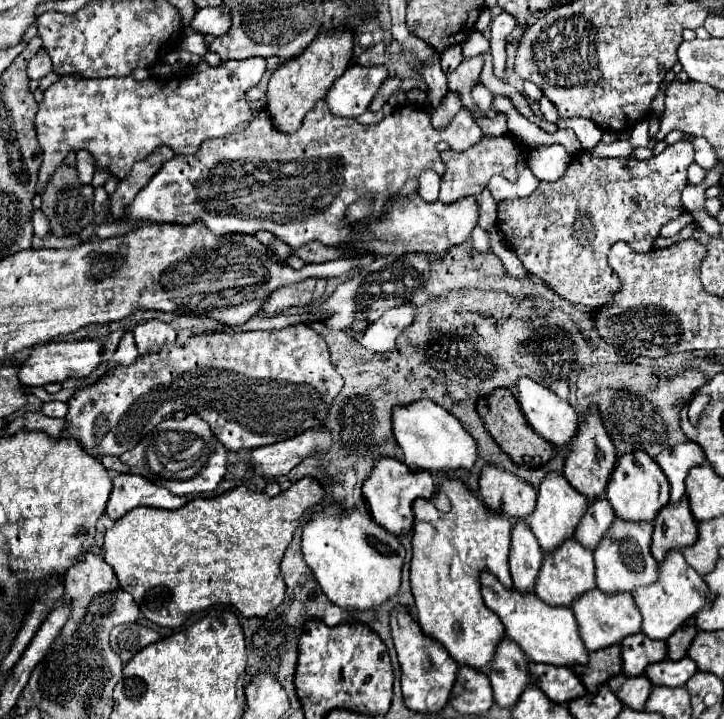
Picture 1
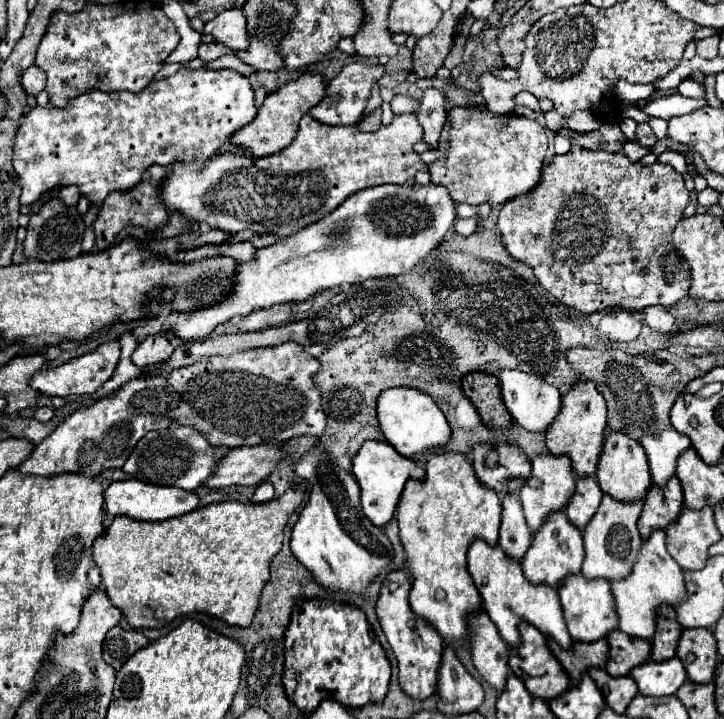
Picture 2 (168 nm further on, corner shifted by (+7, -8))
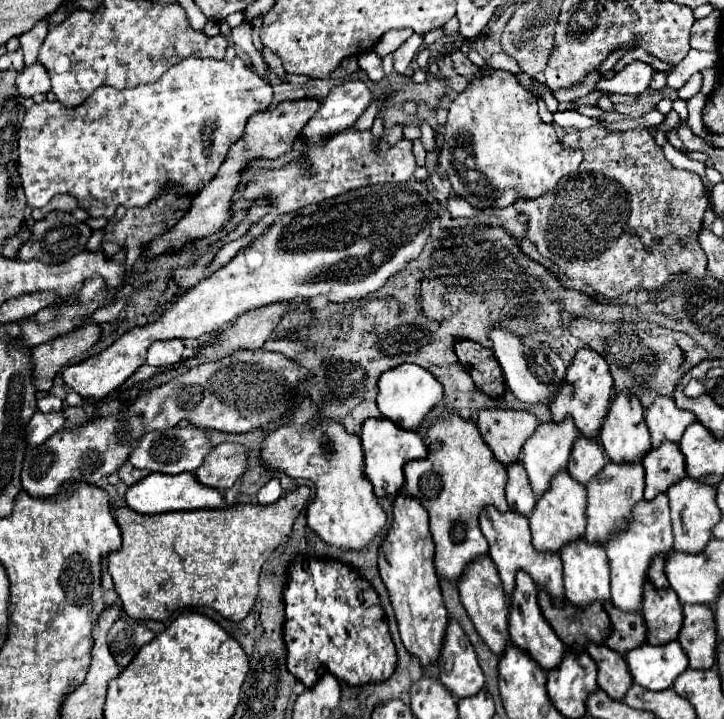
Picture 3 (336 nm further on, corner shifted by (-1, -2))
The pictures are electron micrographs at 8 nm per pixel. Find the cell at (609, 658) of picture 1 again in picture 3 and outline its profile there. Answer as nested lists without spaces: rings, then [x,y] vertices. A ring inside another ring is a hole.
[[[546,593],[538,595],[540,609],[558,635],[558,639],[574,653],[582,653],[588,643],[602,645],[610,635],[610,619],[602,605],[590,605],[590,609],[554,609]]]

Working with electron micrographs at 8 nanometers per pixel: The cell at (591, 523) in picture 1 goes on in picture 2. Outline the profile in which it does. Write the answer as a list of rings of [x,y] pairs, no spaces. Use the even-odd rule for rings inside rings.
[[[594,477],[576,479],[576,491],[570,497],[570,503],[566,505],[566,515],[576,527],[584,529],[594,511],[598,509],[600,499],[602,499],[602,489],[598,487],[598,481]]]

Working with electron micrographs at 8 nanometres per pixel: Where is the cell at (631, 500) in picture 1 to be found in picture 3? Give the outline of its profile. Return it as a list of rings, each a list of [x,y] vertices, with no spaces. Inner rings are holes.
[[[616,393],[600,431],[600,445],[612,463],[642,463],[642,459],[650,453],[650,431],[644,423],[644,409],[636,397]]]

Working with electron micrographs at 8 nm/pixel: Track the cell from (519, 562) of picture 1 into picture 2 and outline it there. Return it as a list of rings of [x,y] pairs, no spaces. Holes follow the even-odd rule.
[[[518,495],[502,497],[502,525],[500,525],[502,549],[510,557],[520,561],[526,549],[530,547],[530,541],[532,541],[532,531],[526,525]]]

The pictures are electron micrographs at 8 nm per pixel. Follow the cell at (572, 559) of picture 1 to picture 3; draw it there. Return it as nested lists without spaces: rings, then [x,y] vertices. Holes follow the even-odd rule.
[[[562,473],[558,477],[554,477],[554,483],[550,485],[550,489],[544,493],[542,499],[538,499],[536,509],[532,513],[530,521],[530,529],[532,529],[532,545],[536,551],[542,553],[560,553],[560,549],[572,541],[578,541],[584,537],[586,533],[586,489],[582,485],[578,485],[568,473]]]

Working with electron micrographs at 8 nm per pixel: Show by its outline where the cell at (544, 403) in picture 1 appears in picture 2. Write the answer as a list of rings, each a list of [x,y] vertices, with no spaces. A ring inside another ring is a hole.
[[[502,369],[498,373],[498,379],[500,379],[504,405],[510,411],[512,419],[528,431],[534,431],[534,433],[546,431],[548,425],[560,413],[560,393],[558,393],[558,389],[554,385],[546,383],[542,377],[532,375],[532,373],[524,373],[524,371],[518,371],[518,369]]]

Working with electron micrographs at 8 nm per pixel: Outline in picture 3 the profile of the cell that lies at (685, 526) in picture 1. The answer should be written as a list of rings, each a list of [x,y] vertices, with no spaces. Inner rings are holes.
[[[666,443],[658,449],[652,449],[642,465],[646,471],[646,501],[652,501],[660,493],[666,493],[674,483],[686,477],[686,461],[678,445]]]

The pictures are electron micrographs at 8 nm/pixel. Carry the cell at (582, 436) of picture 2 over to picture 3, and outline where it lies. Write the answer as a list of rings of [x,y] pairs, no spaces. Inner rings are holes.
[[[580,349],[574,355],[574,361],[566,371],[566,377],[562,381],[562,391],[550,403],[552,421],[562,423],[566,417],[572,417],[578,431],[586,439],[596,439],[602,429],[602,423],[608,415],[610,399],[612,399],[612,375],[608,371],[608,363],[598,353],[594,353],[590,349]]]

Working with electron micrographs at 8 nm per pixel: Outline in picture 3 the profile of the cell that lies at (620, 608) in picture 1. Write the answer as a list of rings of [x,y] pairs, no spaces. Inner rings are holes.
[[[586,539],[574,541],[574,543],[566,545],[566,549],[562,549],[560,557],[564,563],[566,599],[574,607],[588,607],[592,603],[608,603],[610,601],[610,581],[608,581],[610,569],[608,569],[608,557],[606,557],[606,551],[602,545],[586,543]]]

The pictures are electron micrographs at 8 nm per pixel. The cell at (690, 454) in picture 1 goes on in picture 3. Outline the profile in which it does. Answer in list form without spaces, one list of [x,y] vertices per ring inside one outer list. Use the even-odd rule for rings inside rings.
[[[656,397],[646,411],[646,425],[652,435],[652,447],[660,447],[664,441],[680,443],[688,425],[696,423],[694,413],[682,411],[670,397]]]

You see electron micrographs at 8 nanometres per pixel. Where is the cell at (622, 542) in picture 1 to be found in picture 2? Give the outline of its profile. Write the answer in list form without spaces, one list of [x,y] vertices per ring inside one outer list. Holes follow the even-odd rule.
[[[608,495],[602,497],[602,503],[590,523],[584,527],[584,563],[582,563],[582,575],[586,579],[604,577],[608,581],[624,579],[630,573],[632,563],[636,561],[638,549],[640,549],[640,533],[636,527],[636,521],[642,511],[642,501],[638,503],[618,503],[616,499],[610,499]]]

